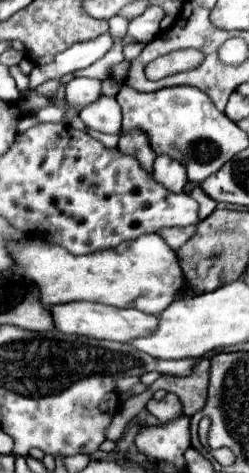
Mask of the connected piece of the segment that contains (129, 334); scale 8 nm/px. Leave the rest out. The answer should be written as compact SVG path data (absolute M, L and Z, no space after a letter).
M70 302L62 306L50 308L54 314L56 328L66 334L82 334L98 340L114 340L114 342L130 342L140 336L150 336L158 328L158 316L144 314L134 308L114 308L96 302Z

